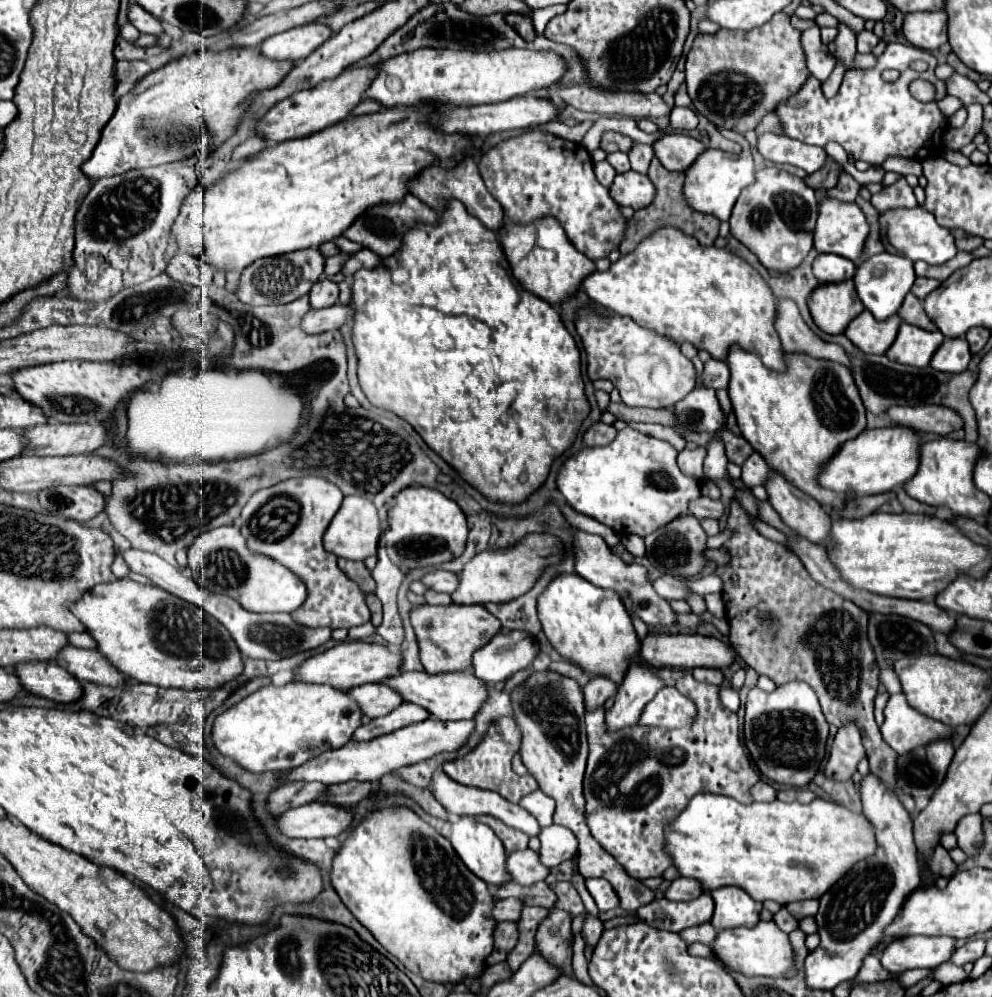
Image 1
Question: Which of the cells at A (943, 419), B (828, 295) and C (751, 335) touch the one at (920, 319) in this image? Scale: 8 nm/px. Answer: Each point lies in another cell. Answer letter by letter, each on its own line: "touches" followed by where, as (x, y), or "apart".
A: apart
B: apart
C: apart

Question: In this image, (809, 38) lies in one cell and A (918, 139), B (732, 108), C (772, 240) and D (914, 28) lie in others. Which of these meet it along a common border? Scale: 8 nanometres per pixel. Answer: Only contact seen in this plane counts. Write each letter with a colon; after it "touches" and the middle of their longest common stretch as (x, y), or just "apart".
A: touches (816, 77)
B: touches (805, 53)
C: apart
D: apart

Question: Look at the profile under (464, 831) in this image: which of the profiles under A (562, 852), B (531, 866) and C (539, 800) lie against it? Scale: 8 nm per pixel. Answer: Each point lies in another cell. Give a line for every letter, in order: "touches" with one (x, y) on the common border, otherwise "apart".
A: apart
B: touches (505, 867)
C: apart

